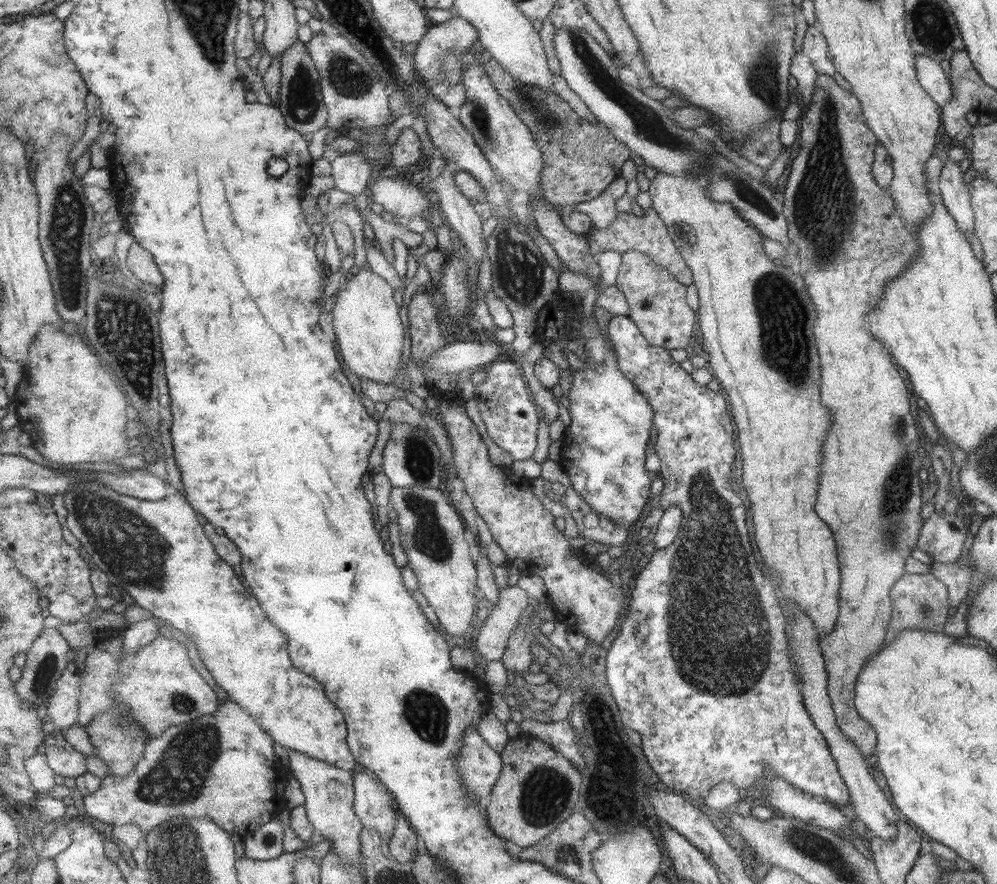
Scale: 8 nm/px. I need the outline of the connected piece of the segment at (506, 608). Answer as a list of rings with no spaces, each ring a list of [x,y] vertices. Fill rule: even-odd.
[[[515,586],[500,588],[499,601],[487,615],[477,634],[476,650],[486,662],[500,660],[508,637],[517,627],[519,617],[529,609],[527,594]]]

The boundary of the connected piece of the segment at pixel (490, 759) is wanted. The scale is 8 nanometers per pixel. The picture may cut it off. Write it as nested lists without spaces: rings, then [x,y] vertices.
[[[476,725],[468,726],[464,746],[458,754],[456,767],[462,776],[466,789],[473,791],[473,796],[486,801],[491,794],[493,783],[500,775],[501,759],[492,748],[489,748],[476,731]]]

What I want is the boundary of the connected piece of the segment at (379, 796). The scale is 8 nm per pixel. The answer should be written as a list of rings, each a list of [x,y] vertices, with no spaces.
[[[364,771],[352,774],[355,813],[363,825],[363,830],[376,830],[381,840],[391,841],[397,811],[391,805],[392,797],[375,777]]]

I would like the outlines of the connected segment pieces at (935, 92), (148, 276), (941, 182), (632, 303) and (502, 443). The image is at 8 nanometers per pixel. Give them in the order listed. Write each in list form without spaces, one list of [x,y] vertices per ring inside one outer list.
[[[915,54],[913,60],[916,64],[916,80],[921,85],[921,89],[941,107],[949,103],[951,88],[943,70],[939,67],[939,62],[918,54]]]
[[[136,240],[128,249],[127,268],[137,280],[143,283],[153,284],[163,290],[165,286],[165,276],[161,274],[161,269],[155,257]]]
[[[947,156],[937,178],[937,190],[939,190],[942,205],[955,221],[957,229],[965,236],[971,236],[974,234],[973,209],[971,208],[971,195],[962,179],[962,173],[958,163],[952,162]]]
[[[628,250],[620,253],[614,287],[621,292],[628,304],[627,317],[640,329],[650,345],[669,350],[685,349],[695,326],[695,312],[685,304],[686,286],[672,273],[654,262],[647,253]]]
[[[494,361],[484,369],[487,374],[485,380],[473,387],[477,408],[486,426],[486,432],[499,448],[511,456],[513,461],[527,460],[535,448],[539,418],[537,418],[535,404],[529,398],[527,386],[519,374],[519,368],[515,363]]]

